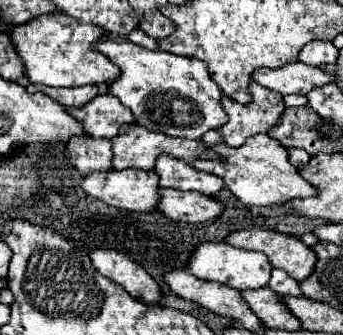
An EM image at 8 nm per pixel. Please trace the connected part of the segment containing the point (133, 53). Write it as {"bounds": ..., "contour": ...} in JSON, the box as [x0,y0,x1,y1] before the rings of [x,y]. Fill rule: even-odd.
{"bounds":[94,35,228,139],"contour":[[[108,35],[108,41],[98,39],[94,49],[120,67],[118,79],[108,83],[108,93],[116,95],[132,111],[138,125],[172,137],[200,139],[206,131],[218,129],[228,121],[220,105],[222,91],[212,83],[206,63],[200,59],[186,59],[160,49],[148,51],[118,35]]]}

